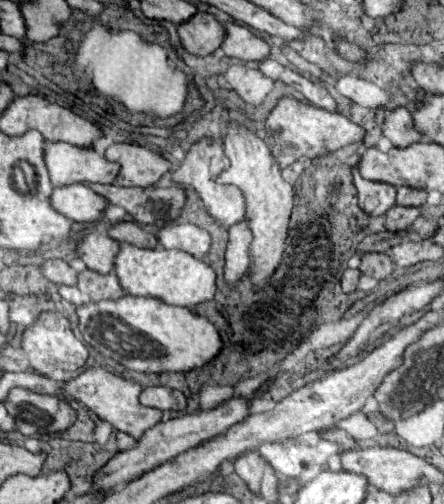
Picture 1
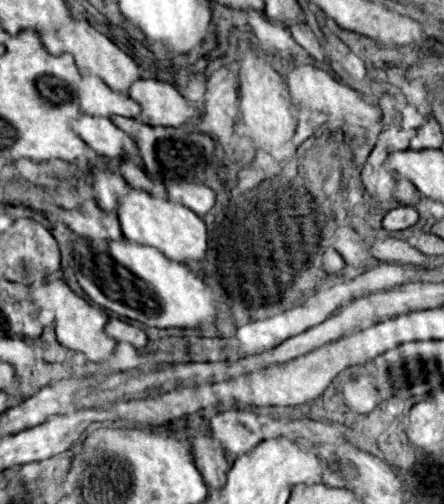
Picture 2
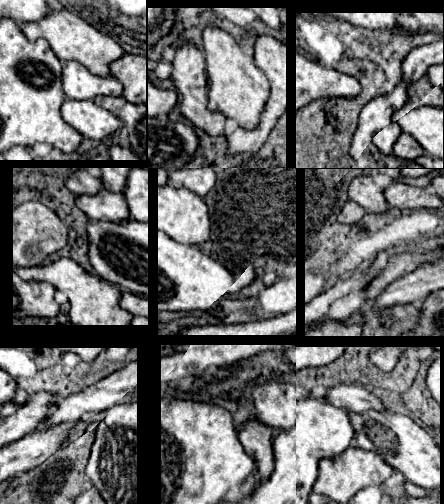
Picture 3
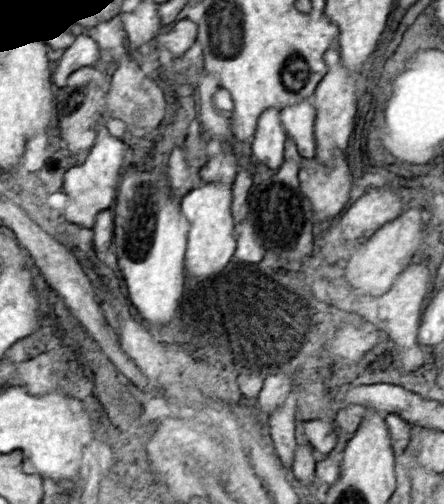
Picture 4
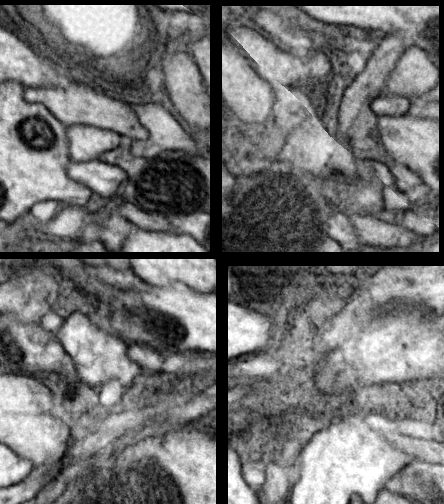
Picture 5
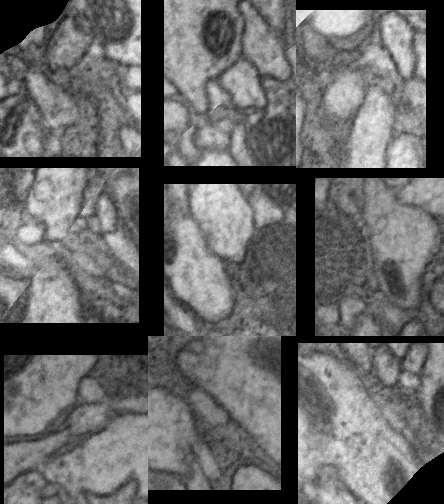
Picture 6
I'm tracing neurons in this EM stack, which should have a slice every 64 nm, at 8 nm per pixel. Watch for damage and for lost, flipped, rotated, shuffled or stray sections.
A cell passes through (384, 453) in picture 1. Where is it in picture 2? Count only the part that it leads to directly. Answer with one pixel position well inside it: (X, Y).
(374, 485)

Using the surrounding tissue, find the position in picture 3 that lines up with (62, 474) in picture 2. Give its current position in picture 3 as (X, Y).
(84, 461)

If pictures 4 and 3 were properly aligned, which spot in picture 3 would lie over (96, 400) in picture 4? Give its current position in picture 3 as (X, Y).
(299, 371)

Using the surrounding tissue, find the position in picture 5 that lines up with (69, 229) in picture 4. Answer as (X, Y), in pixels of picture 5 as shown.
(137, 392)

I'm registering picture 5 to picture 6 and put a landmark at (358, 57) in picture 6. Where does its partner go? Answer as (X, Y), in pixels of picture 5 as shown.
(157, 36)

